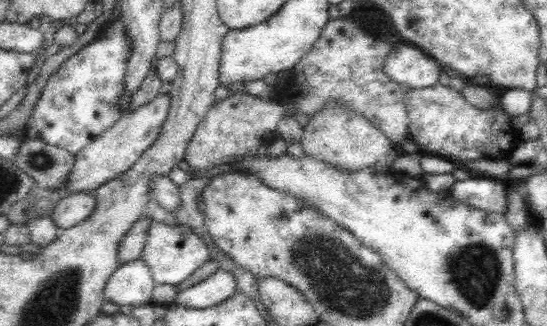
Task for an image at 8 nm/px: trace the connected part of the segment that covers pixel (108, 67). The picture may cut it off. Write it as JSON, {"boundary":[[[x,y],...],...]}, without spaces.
{"boundary":[[[112,17],[99,30],[93,41],[84,45],[77,53],[60,64],[49,77],[25,125],[24,136],[44,140],[47,144],[64,148],[74,155],[96,136],[100,136],[106,129],[111,128],[122,115],[121,91],[130,53],[132,53],[132,46],[128,42],[126,24],[122,18]]]}

